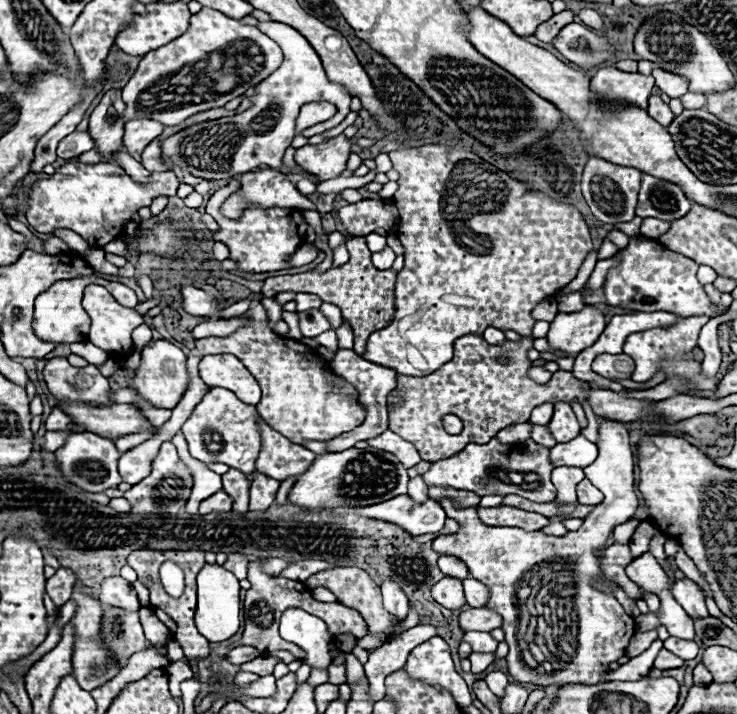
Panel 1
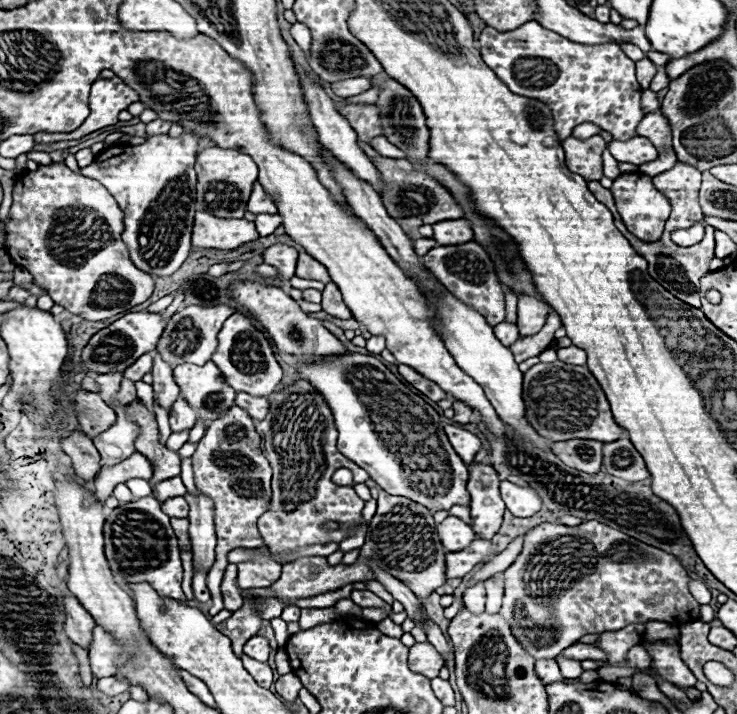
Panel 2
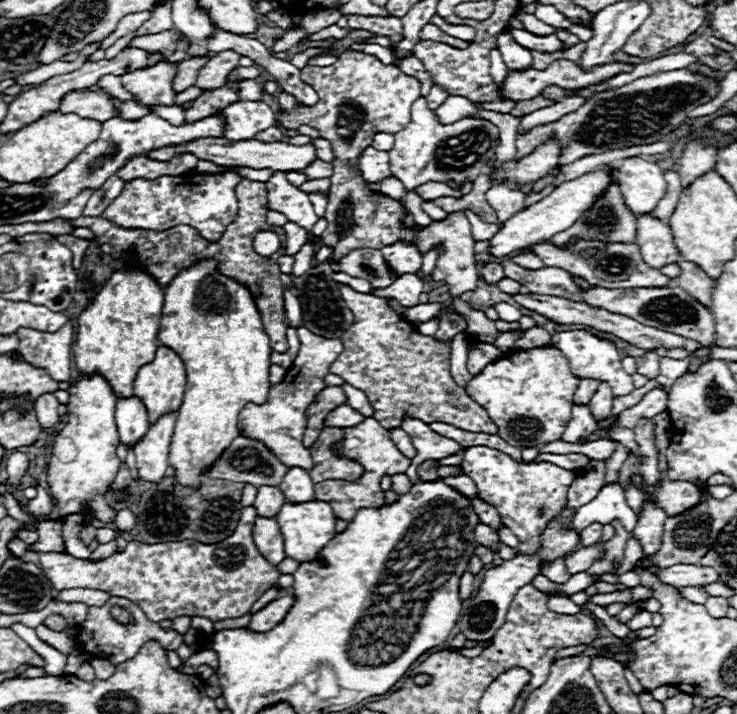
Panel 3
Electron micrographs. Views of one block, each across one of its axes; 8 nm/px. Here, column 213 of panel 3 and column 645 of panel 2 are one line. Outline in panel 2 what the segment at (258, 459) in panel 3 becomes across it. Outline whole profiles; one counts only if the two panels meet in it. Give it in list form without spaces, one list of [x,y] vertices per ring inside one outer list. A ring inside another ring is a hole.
[[[628,438],[602,446],[602,472],[628,482],[638,482],[650,476],[642,456],[636,452]]]

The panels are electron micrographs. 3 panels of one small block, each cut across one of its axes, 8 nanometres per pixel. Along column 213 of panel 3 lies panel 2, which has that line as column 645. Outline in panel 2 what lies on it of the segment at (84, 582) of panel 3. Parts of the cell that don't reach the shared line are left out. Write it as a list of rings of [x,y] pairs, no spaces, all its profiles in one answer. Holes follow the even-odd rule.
[[[588,520],[580,526],[544,522],[528,530],[520,556],[504,572],[504,600],[498,614],[510,622],[514,638],[528,654],[532,654],[534,660],[556,658],[556,654],[586,634],[612,632],[628,624],[640,624],[648,620],[660,620],[674,626],[698,620],[700,604],[690,594],[688,580],[690,578],[676,556],[648,546],[602,522]]]

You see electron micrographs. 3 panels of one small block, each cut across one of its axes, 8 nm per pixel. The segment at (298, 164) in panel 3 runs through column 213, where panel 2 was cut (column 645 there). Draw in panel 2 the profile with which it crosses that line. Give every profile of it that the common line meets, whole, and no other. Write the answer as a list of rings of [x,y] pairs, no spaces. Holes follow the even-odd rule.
[[[642,136],[630,138],[628,142],[612,140],[608,144],[608,150],[618,162],[628,162],[628,164],[636,164],[636,166],[640,166],[644,162],[652,162],[658,158],[658,150],[654,148],[654,144]]]

